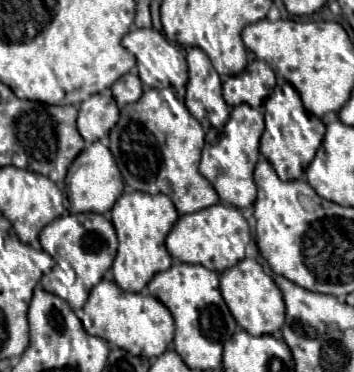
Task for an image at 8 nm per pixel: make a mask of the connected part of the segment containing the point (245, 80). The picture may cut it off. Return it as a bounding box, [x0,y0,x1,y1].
[222,60,276,108]

